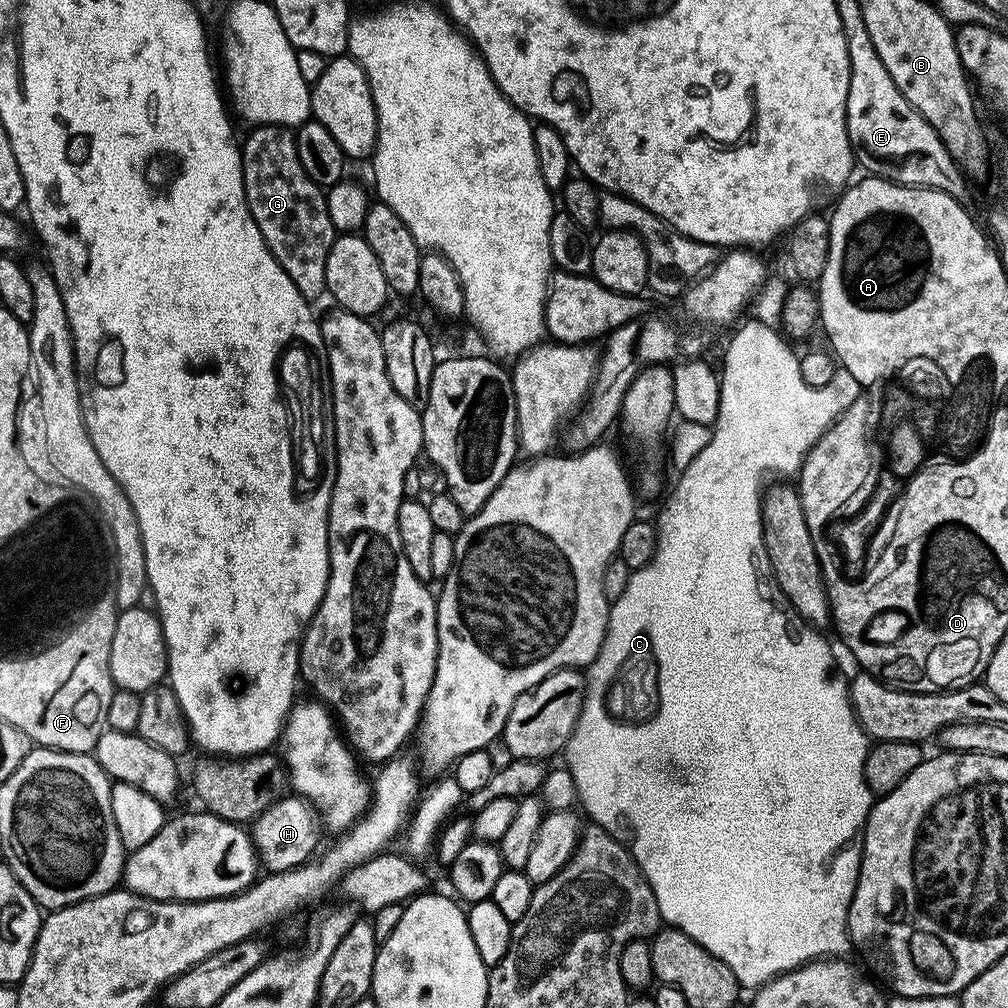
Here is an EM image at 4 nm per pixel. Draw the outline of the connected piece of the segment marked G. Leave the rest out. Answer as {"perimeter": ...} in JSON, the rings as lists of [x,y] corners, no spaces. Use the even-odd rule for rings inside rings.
{"perimeter":[[[263,124],[251,131],[248,141],[242,144],[244,196],[248,200],[248,209],[254,222],[258,222],[258,230],[262,230],[266,246],[282,270],[290,274],[290,282],[294,282],[310,302],[316,302],[326,292],[326,258],[338,235],[330,222],[325,189],[302,170],[302,162],[298,162],[296,133],[291,127]]]}

